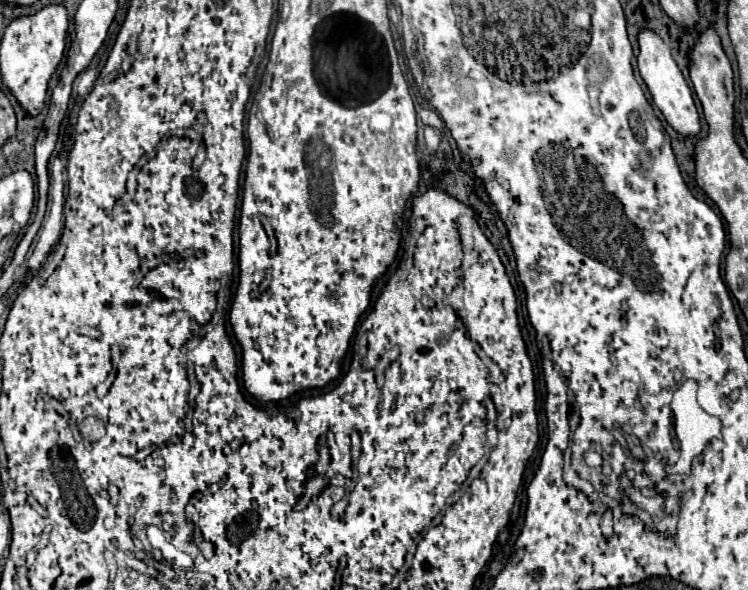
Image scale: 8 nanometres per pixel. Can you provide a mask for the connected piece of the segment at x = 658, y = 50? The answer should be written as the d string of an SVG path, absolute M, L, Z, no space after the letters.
M641 31L639 33L639 57L637 57L637 65L639 65L639 73L641 73L643 81L645 81L645 85L649 87L653 103L663 113L665 121L677 133L681 133L685 137L699 135L699 131L701 131L701 117L699 117L699 111L697 111L695 99L693 99L693 91L689 89L687 81L683 79L681 69L673 61L669 47L653 31Z

